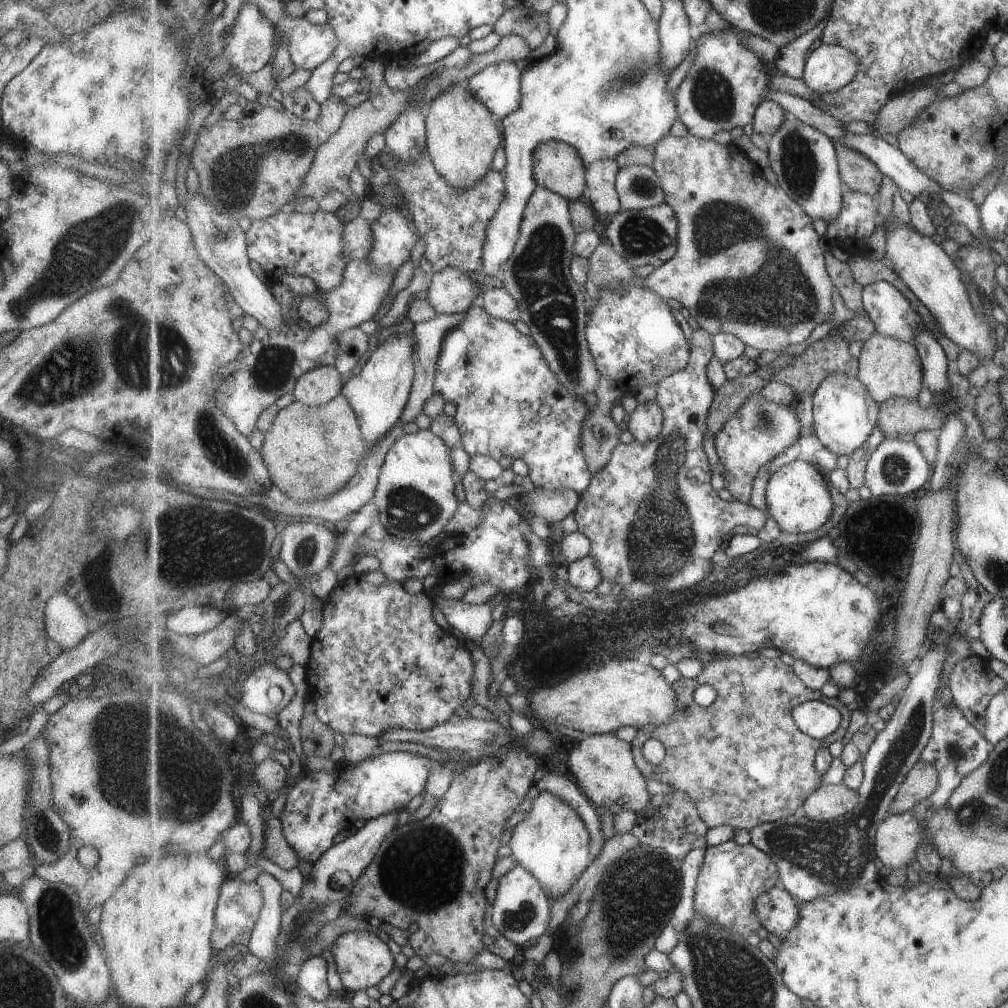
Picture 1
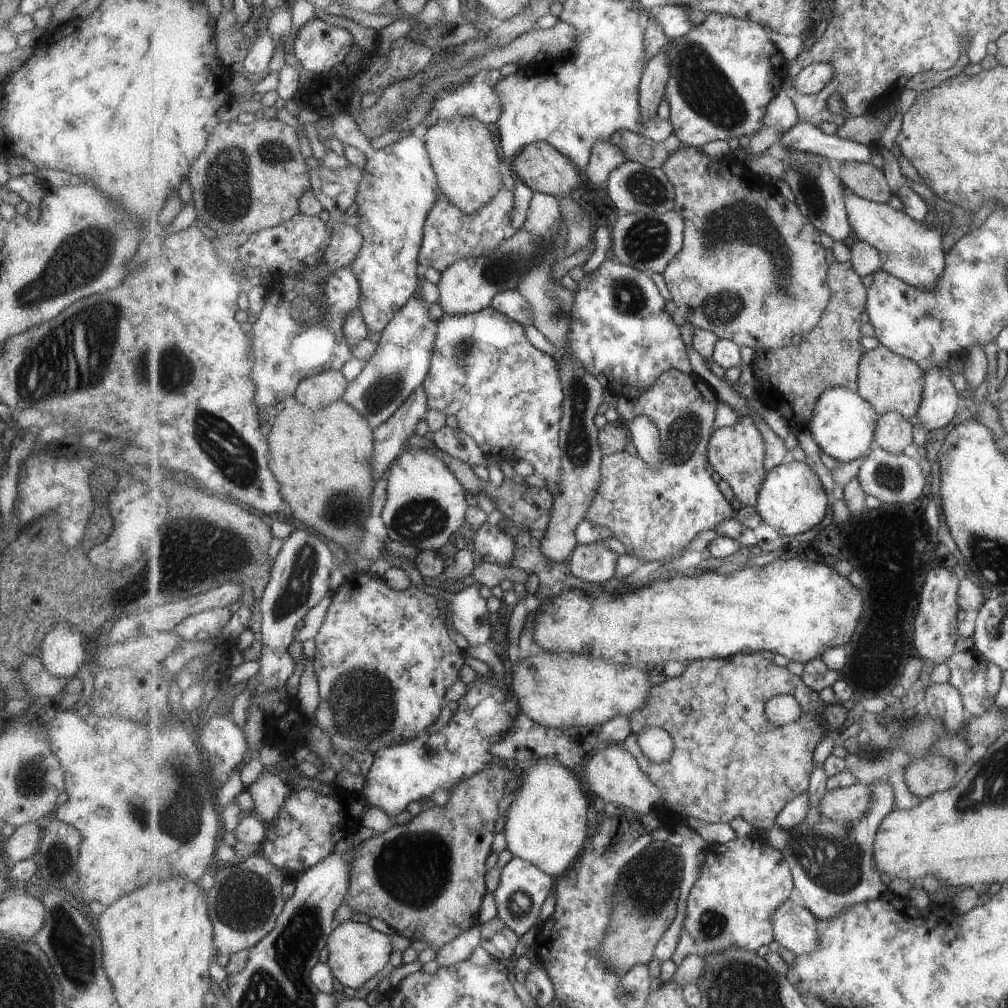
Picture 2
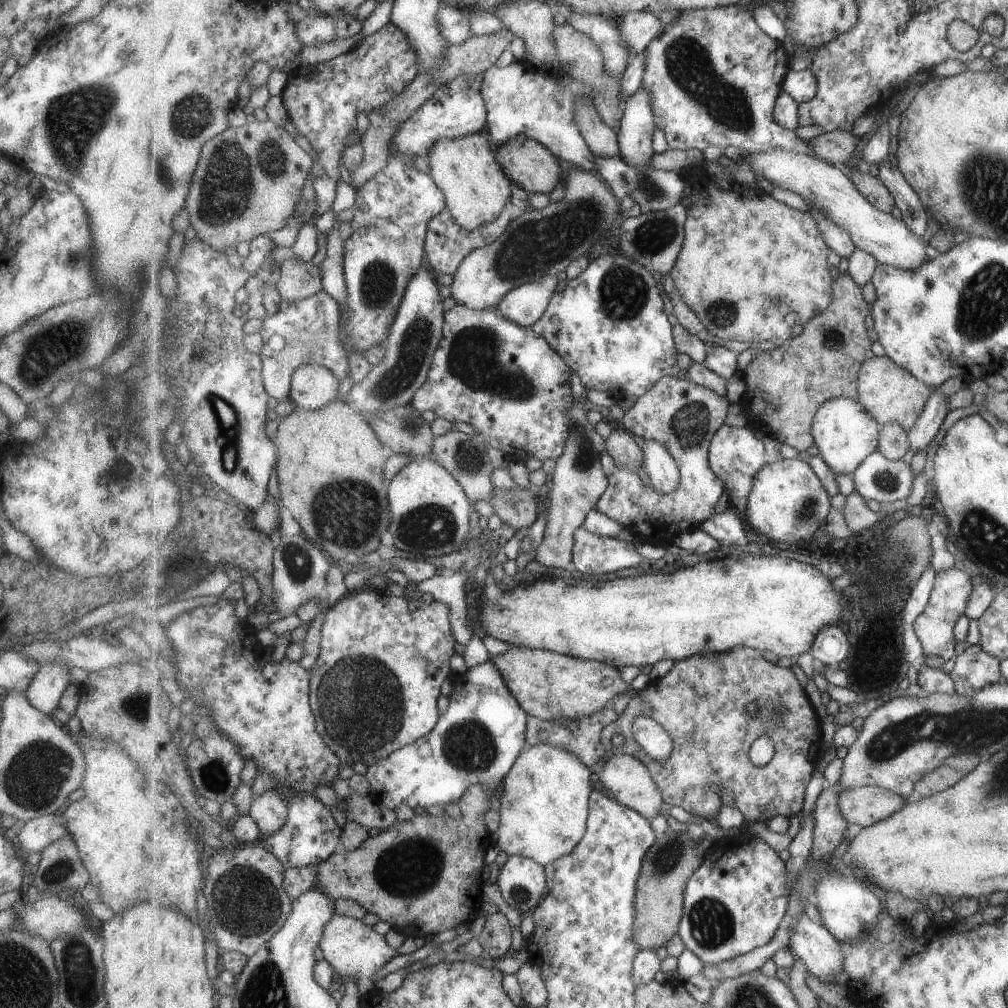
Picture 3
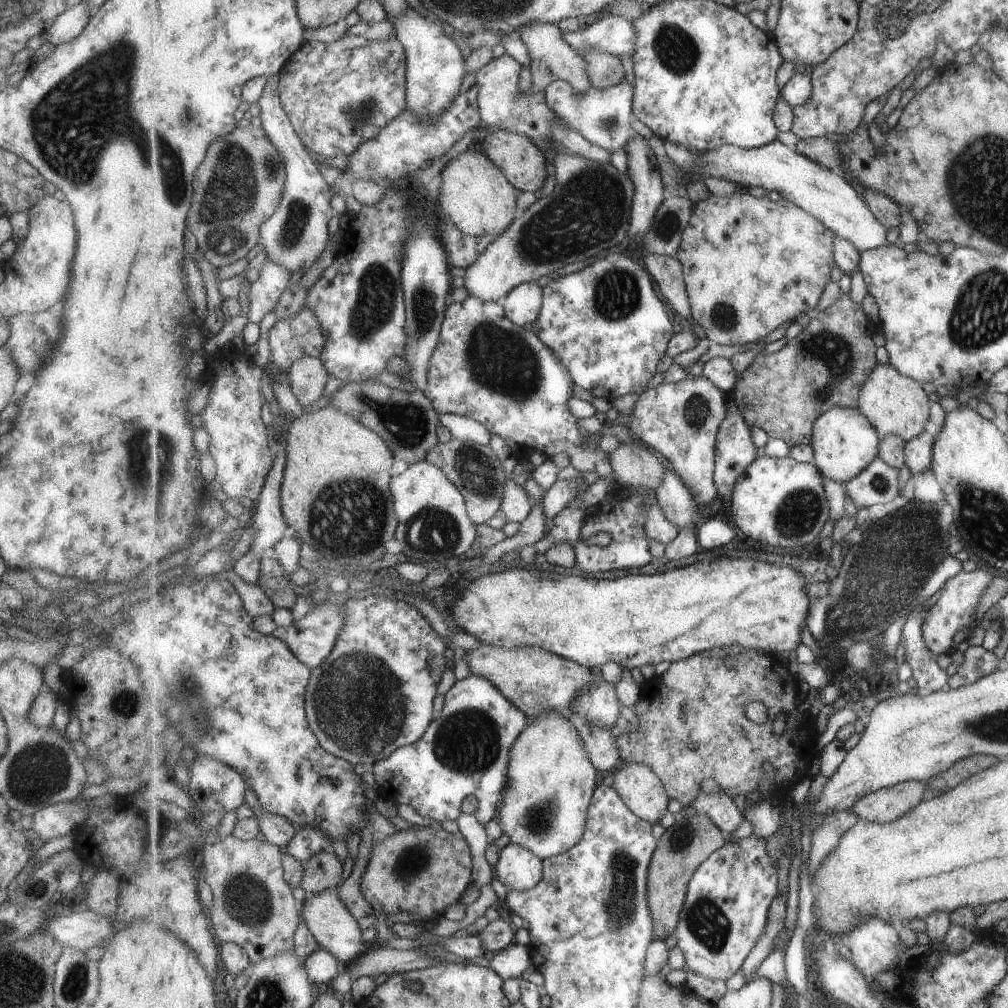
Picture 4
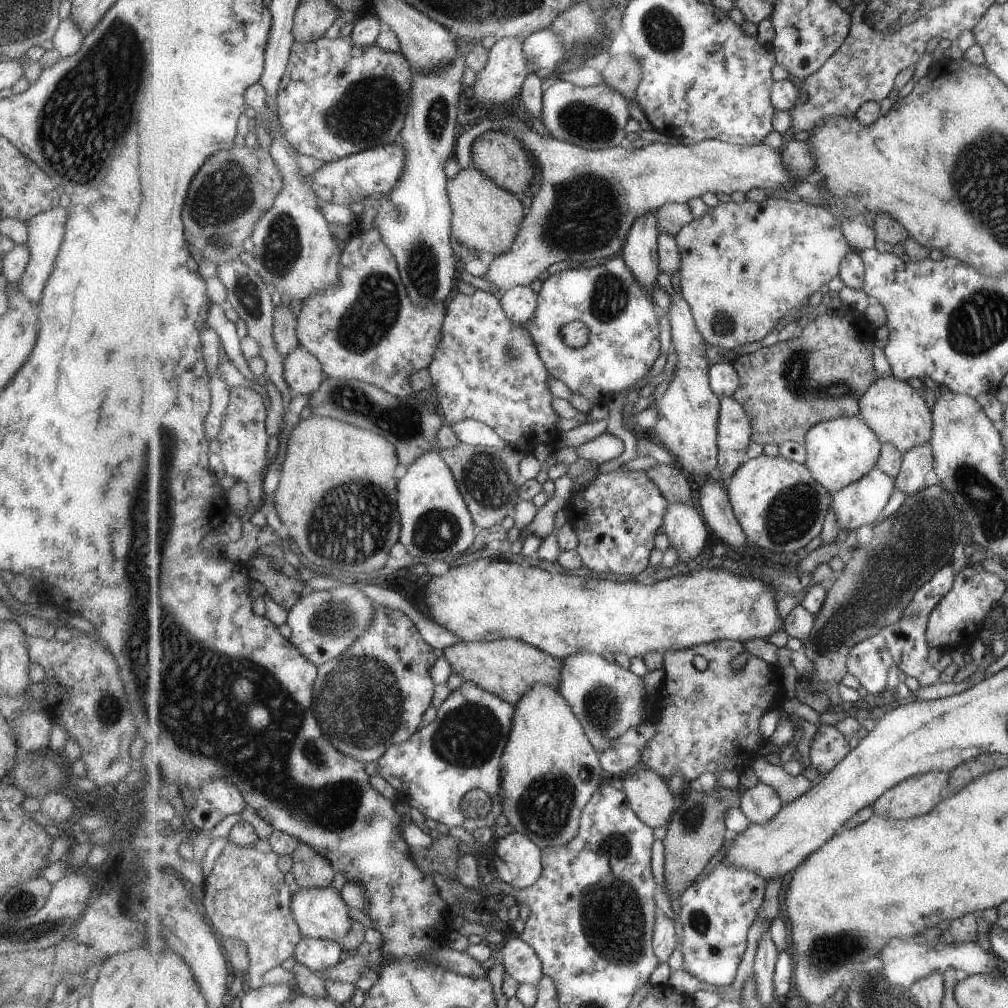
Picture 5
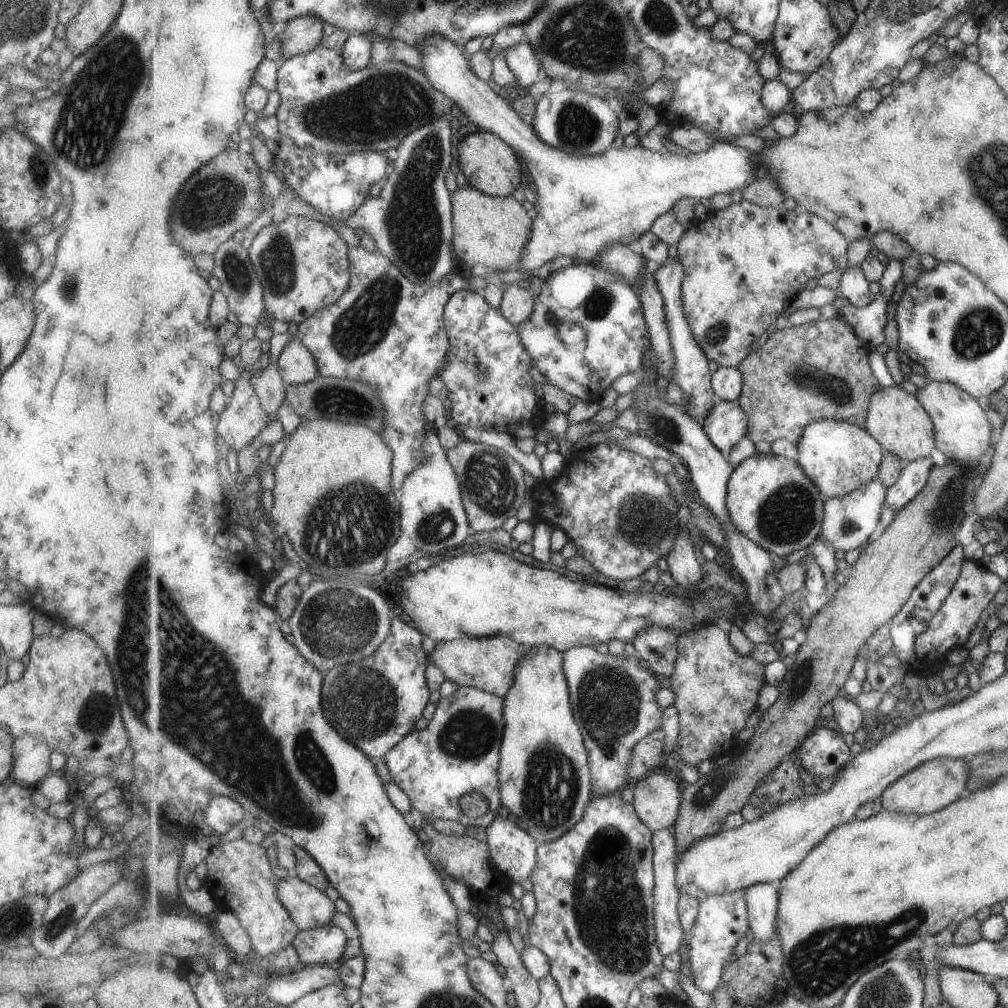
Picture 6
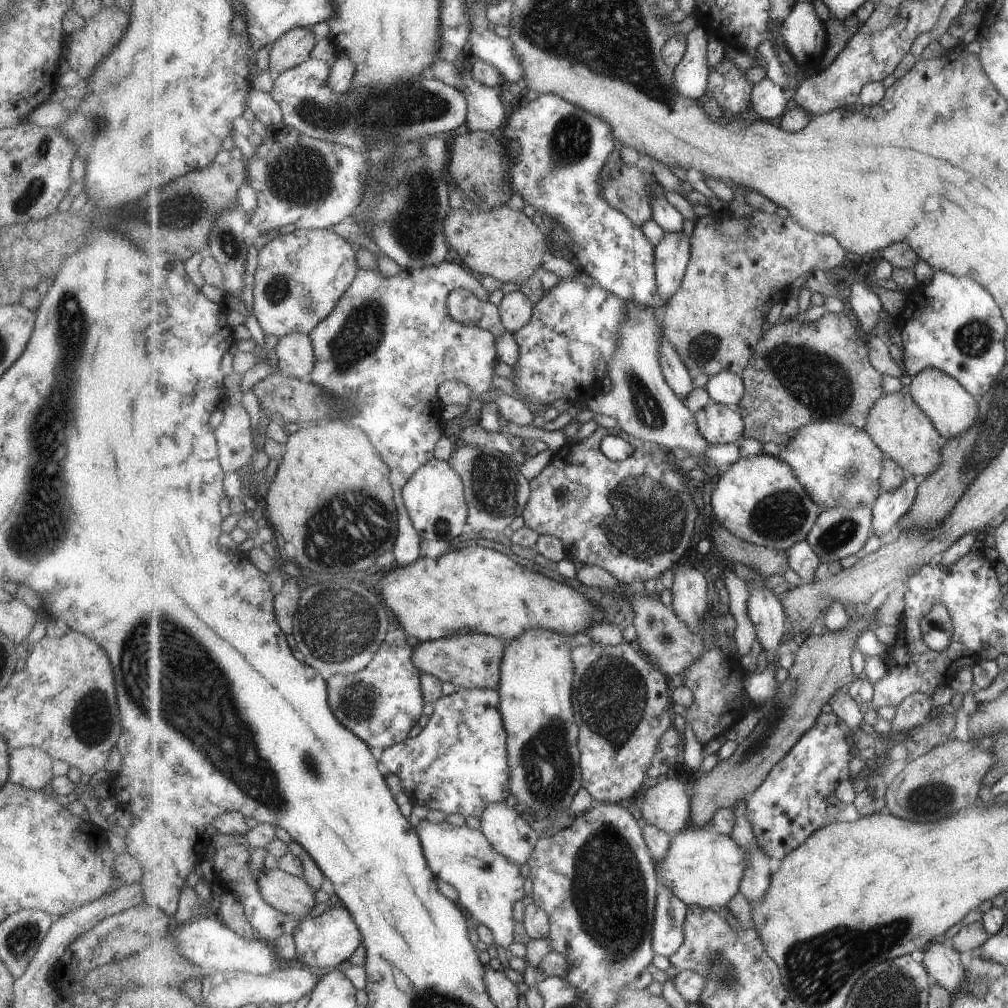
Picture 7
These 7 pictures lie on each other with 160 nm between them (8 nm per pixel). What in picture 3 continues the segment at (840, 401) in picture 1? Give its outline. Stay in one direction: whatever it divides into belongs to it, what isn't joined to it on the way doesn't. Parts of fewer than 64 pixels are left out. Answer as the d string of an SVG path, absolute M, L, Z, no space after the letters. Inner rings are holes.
M837 397L824 402L817 411L812 429L823 460L837 474L852 475L880 445L880 423L859 400Z

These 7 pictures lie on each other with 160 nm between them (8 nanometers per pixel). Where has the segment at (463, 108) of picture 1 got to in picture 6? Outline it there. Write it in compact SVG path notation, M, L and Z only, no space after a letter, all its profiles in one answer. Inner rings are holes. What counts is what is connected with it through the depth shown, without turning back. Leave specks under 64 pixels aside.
M467 184L452 194L454 254L467 266L483 264L488 270L513 270L532 237L534 219L513 197L494 197Z

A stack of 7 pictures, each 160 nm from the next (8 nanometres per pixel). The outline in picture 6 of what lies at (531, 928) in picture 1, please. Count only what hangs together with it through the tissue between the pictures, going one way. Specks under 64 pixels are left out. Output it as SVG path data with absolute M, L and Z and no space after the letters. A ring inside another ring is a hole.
M509 816L496 817L486 829L492 862L512 882L531 878L538 863L539 841L528 830L519 828Z

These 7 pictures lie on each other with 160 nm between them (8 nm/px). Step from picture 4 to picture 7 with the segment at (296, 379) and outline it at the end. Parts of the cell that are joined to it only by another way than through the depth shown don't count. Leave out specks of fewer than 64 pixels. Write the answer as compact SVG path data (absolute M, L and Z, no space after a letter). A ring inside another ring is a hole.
M291 332L278 338L274 348L276 366L284 375L299 379L309 378L316 363L313 341L310 335Z

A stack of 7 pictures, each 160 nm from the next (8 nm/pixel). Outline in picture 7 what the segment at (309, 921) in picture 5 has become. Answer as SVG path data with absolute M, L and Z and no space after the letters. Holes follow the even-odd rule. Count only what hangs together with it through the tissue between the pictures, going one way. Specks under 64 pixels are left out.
M279 868L262 870L258 878L265 902L296 918L308 916L318 903L316 893L305 877L298 877Z

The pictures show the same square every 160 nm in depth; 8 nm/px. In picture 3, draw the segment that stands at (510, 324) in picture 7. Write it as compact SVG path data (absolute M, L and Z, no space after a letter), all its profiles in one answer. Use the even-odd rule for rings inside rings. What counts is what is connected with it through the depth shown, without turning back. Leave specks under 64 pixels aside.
M555 275L540 278L513 289L497 308L509 320L531 328L543 316L553 294L562 285Z

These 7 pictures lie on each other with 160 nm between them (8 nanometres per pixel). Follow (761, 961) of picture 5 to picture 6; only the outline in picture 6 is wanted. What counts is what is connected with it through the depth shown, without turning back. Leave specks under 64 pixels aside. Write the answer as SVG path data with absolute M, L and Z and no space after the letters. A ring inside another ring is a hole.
M780 881L759 883L746 890L750 930L757 939L777 936L776 920L780 901Z

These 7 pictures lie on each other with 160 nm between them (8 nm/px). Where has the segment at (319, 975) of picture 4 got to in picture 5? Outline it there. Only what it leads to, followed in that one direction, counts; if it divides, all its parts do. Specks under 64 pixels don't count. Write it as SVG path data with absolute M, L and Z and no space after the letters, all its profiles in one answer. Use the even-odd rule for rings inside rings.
M303 936L297 945L295 957L297 962L322 975L346 955L345 948L339 941Z

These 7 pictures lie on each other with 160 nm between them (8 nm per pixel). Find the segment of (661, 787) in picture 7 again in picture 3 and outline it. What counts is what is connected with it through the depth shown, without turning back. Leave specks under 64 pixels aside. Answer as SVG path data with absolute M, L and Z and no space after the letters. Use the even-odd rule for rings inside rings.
M627 754L609 757L609 760L603 766L603 770L596 772L596 780L600 787L607 792L611 792L620 803L640 812L649 820L653 820L665 804L664 794L653 778L652 772L637 757Z

